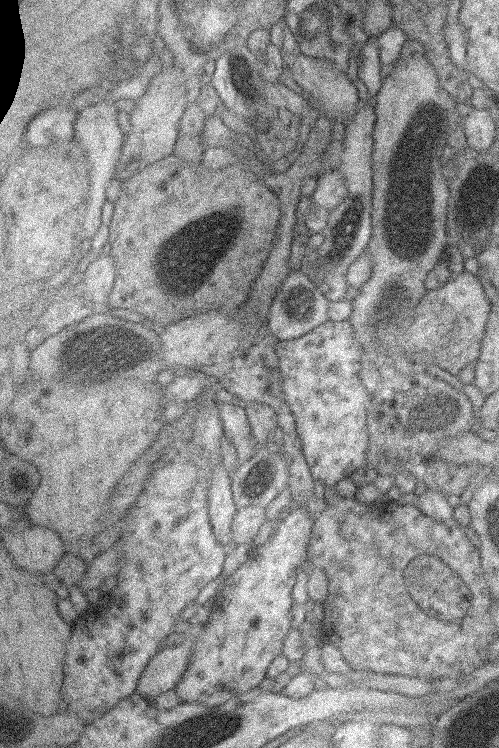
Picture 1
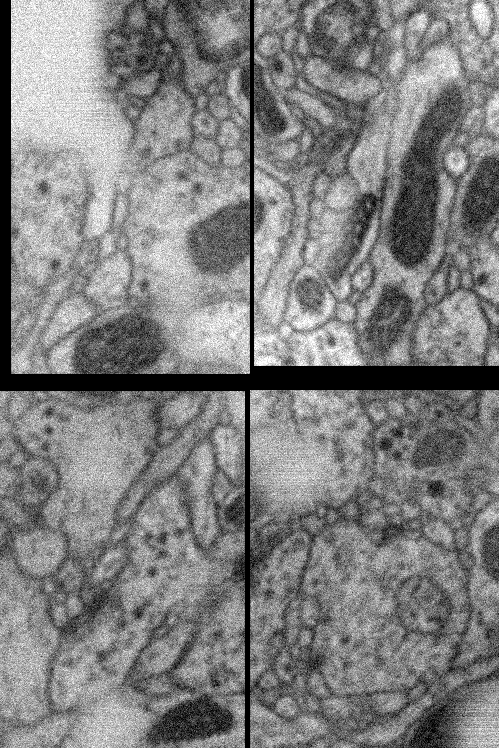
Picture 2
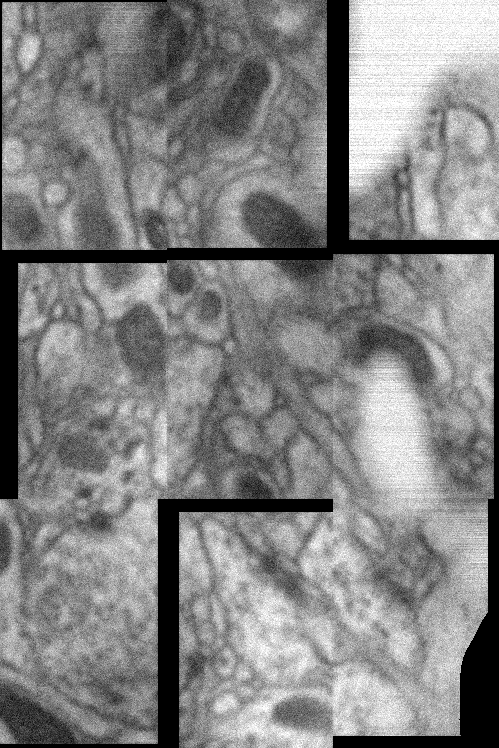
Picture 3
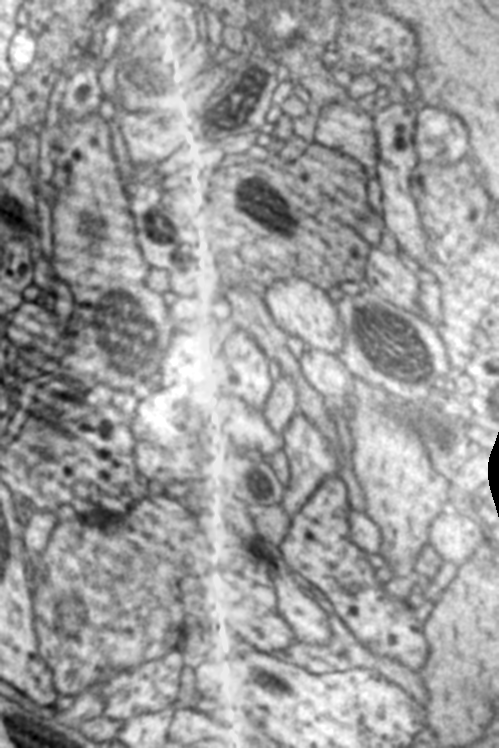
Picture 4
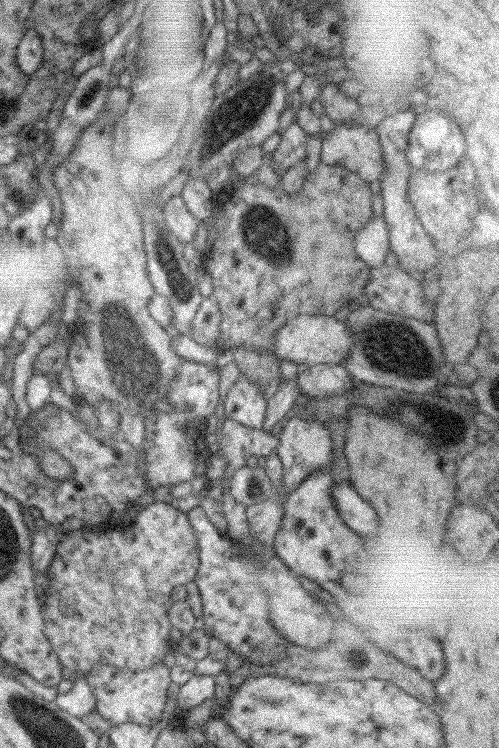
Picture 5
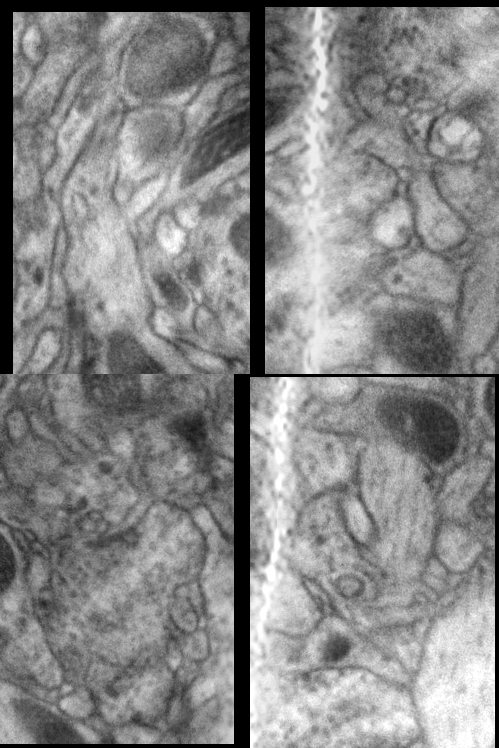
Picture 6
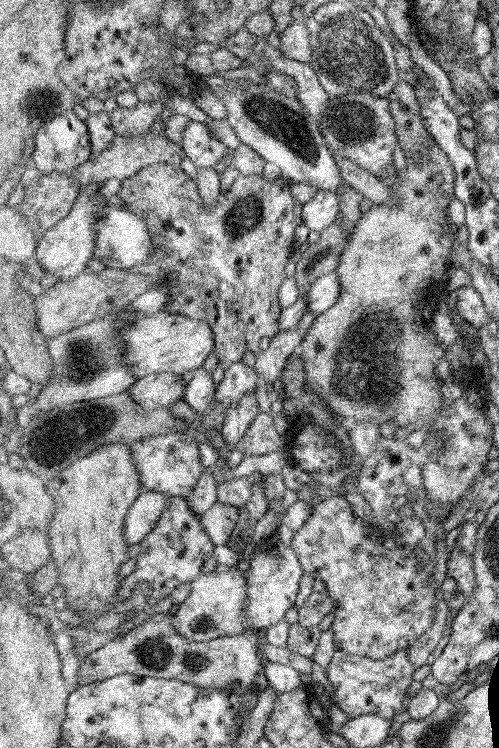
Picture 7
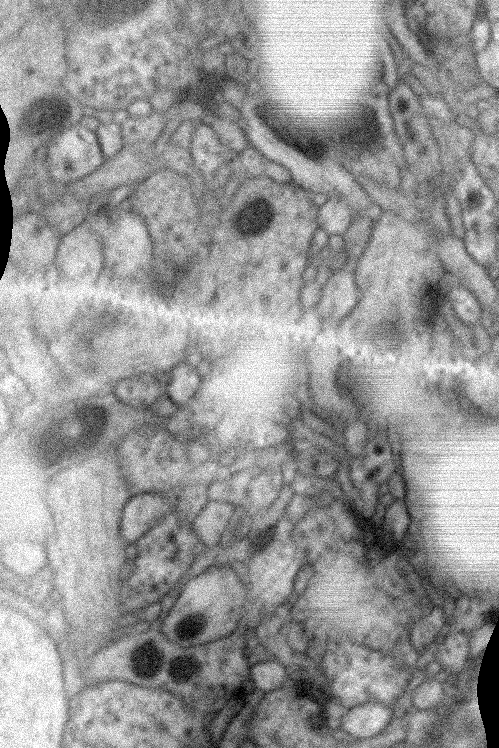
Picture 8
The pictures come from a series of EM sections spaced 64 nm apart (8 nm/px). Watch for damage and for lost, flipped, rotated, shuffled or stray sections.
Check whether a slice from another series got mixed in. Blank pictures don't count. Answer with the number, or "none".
none

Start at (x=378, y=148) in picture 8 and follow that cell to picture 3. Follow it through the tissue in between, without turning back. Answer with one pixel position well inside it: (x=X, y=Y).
(x=156, y=136)

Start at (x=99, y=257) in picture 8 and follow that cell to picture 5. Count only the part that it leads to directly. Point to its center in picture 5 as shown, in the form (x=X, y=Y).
(x=416, y=250)

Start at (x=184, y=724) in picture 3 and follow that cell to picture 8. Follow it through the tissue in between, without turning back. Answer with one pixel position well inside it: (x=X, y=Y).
(x=357, y=675)

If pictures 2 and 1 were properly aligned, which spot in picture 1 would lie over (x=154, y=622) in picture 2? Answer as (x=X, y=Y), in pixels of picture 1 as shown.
(x=162, y=628)

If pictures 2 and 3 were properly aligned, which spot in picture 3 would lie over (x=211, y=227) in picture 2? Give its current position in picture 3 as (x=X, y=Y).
(x=302, y=226)

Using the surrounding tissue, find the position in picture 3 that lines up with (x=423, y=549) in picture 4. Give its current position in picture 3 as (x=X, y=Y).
(x=416, y=545)

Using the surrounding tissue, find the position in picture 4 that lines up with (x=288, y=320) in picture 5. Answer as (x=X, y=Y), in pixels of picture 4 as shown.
(x=287, y=282)

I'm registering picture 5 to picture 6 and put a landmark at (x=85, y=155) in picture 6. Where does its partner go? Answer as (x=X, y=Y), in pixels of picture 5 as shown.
(x=83, y=145)

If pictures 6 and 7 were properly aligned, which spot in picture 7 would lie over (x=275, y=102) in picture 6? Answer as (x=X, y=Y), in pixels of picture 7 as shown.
(x=250, y=96)

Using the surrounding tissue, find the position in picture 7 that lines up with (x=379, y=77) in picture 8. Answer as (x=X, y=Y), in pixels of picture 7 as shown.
(x=381, y=76)

